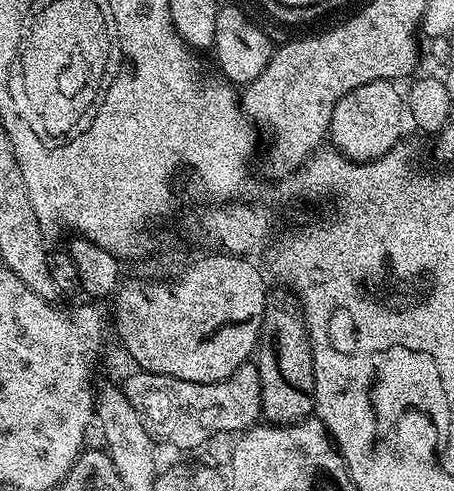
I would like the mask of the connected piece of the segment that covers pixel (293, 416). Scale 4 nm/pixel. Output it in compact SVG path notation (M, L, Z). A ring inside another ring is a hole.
M292 295L268 297L265 317L261 320L261 337L255 349L259 387L262 391L261 413L274 426L293 424L314 415L313 355L309 345L309 332L300 307Z

